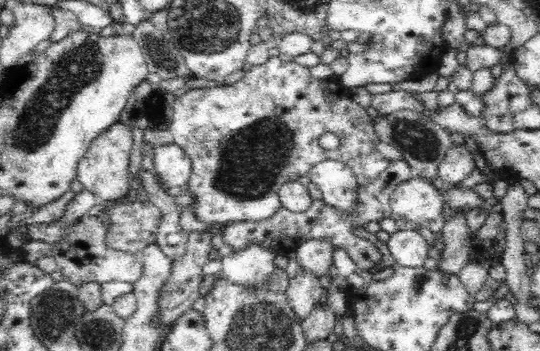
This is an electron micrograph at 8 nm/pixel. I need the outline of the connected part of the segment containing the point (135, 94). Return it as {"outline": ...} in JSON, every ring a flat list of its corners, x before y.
{"outline":[[147,79,140,82,128,98,120,115,120,122,130,128,168,129,172,121,172,105,177,97]]}

